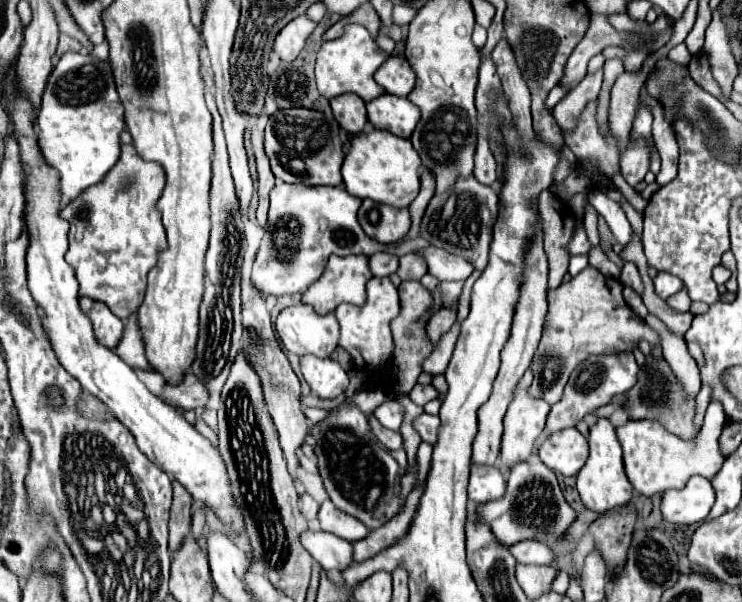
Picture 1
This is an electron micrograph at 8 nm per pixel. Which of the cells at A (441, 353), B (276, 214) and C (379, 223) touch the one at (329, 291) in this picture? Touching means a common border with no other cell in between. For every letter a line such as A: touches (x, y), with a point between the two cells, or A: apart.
A: apart
B: touches (327, 261)
C: apart

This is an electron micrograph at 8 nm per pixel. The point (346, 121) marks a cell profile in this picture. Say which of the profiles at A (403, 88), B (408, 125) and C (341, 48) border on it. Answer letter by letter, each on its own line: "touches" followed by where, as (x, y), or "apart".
A: apart
B: touches (367, 114)
C: touches (347, 93)

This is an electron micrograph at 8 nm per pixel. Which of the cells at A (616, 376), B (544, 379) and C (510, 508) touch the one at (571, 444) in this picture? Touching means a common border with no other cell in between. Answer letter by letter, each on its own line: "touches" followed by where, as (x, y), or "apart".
A: touches (560, 429)
B: apart
C: touches (547, 467)

